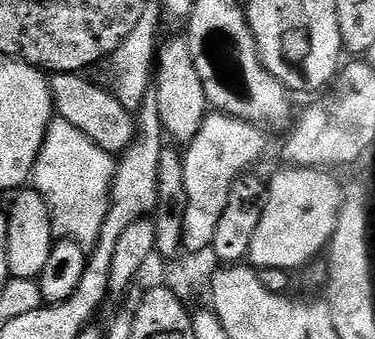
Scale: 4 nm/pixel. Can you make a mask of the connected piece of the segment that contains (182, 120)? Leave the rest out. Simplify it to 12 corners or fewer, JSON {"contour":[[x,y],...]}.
{"contour":[[185,37],[161,43],[152,90],[167,139],[189,144],[208,113]]}

